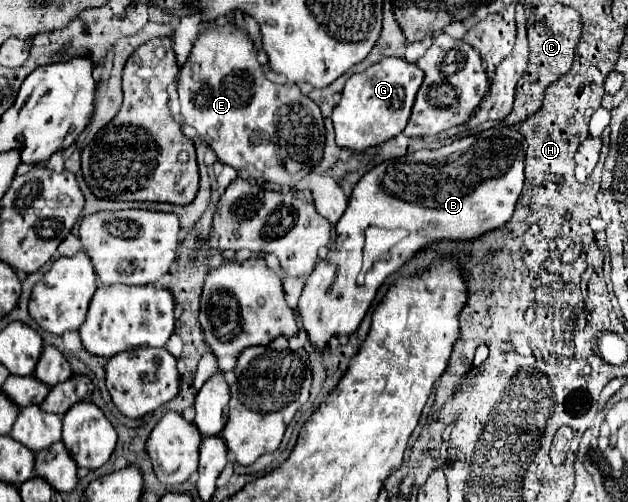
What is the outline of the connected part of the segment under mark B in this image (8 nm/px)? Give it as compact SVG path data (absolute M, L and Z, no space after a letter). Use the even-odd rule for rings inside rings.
M501 124L437 150L417 150L401 158L385 160L361 176L345 214L335 226L335 236L329 244L331 252L327 252L307 276L299 298L303 328L311 344L325 348L331 336L353 334L383 280L423 246L443 238L471 240L505 224L523 188L525 152L527 142L523 134L513 126ZM369 226L405 228L409 236L391 248L387 260L373 262L373 268L365 274L365 284L359 286L357 274L361 272L363 232Z

